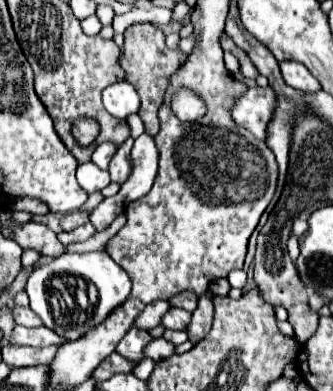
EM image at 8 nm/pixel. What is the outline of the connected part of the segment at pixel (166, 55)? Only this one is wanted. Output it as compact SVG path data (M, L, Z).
M133 24L125 30L125 56L121 60L121 68L127 74L127 82L133 84L133 88L139 92L141 96L141 110L139 116L145 124L145 132L149 136L155 136L159 130L159 118L157 118L157 110L163 104L163 94L167 90L169 84L169 76L181 66L181 60L185 62L185 54L181 56L181 52L177 50L169 50L165 46L165 34L153 26L153 24Z

